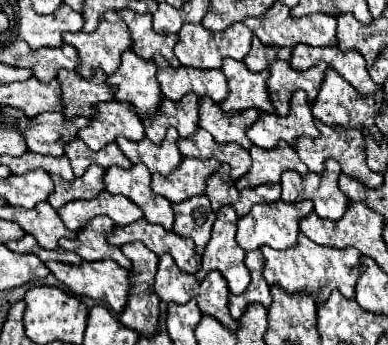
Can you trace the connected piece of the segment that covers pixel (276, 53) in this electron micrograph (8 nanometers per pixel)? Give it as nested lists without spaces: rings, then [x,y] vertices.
[[[253,36],[253,48],[251,52],[245,56],[245,66],[251,72],[263,72],[269,68],[269,64],[273,64],[273,60],[291,60],[291,48],[271,48],[271,46],[263,46],[255,36]]]

